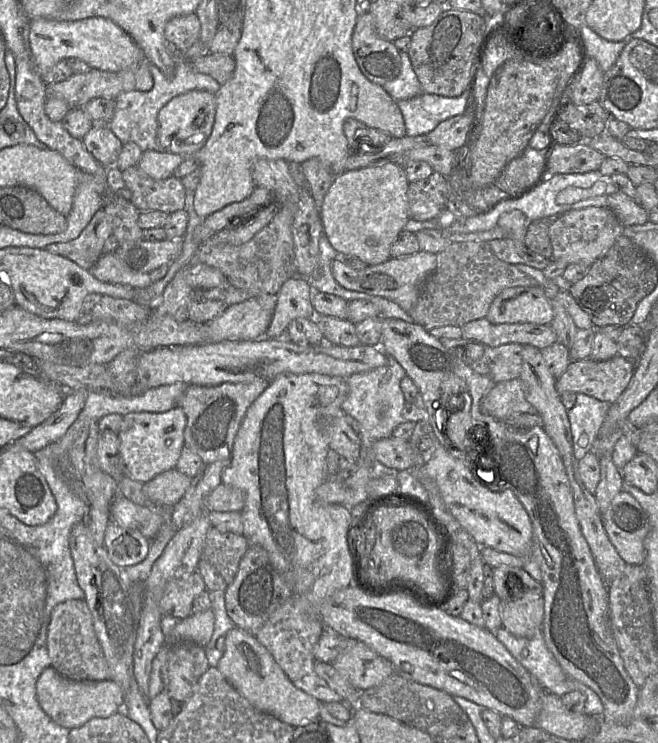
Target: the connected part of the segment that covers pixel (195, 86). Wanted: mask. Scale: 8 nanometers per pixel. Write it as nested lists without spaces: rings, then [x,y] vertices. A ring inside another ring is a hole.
[[[189,60],[177,61],[172,77],[166,77],[154,64],[149,64],[153,78],[153,87],[149,91],[129,91],[119,94],[116,99],[116,109],[113,118],[107,123],[112,131],[118,131],[119,126],[126,126],[130,132],[131,141],[138,144],[141,151],[164,151],[157,139],[158,113],[170,100],[189,91],[207,91],[216,94],[220,84],[210,75],[198,72]]]

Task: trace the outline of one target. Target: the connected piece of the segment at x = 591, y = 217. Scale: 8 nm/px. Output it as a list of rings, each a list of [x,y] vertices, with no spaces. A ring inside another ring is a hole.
[[[587,207],[571,210],[552,219],[549,237],[553,255],[550,260],[590,267],[623,234],[624,225],[608,208]]]

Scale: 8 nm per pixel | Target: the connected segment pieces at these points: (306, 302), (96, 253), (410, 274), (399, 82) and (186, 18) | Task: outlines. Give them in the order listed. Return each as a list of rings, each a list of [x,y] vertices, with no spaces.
[[[299,275],[289,278],[281,287],[266,335],[269,338],[282,338],[291,322],[296,318],[316,316],[312,304],[312,286]]]
[[[100,207],[77,238],[50,244],[45,249],[90,270],[104,254],[104,246],[112,235],[112,229],[111,217]]]
[[[422,250],[403,257],[389,258],[375,265],[368,265],[364,269],[354,269],[347,266],[339,259],[331,263],[332,275],[343,287],[363,292],[373,296],[383,297],[398,304],[406,312],[410,311],[417,303],[420,289],[426,278],[435,270],[437,255]]]
[[[399,51],[401,69],[398,76],[384,84],[385,92],[395,101],[408,100],[422,94],[421,84],[413,70],[408,51]]]
[[[196,13],[175,16],[165,25],[165,39],[174,43],[182,54],[200,39],[200,22]]]

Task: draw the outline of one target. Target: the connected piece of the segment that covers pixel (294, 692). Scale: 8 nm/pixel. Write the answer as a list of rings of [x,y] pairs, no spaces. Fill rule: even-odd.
[[[237,626],[230,629],[225,634],[225,650],[217,667],[229,683],[257,709],[293,727],[319,719],[322,702],[297,688],[253,634]]]

